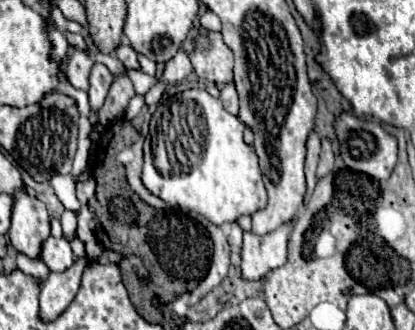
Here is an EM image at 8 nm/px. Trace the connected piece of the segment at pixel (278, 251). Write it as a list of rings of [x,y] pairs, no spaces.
[[[282,225],[276,233],[258,237],[254,233],[244,233],[242,245],[242,277],[246,281],[264,279],[264,275],[286,261],[290,225]]]

